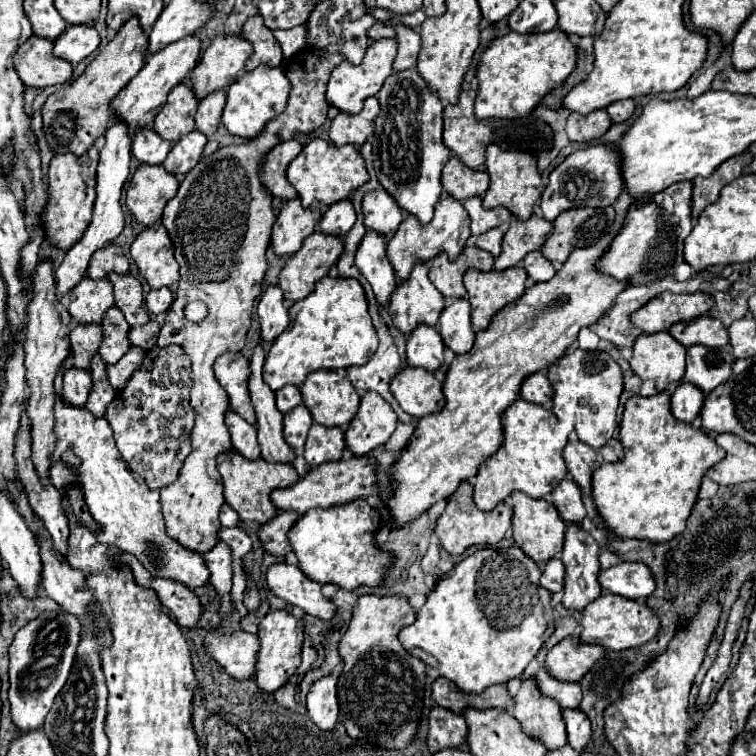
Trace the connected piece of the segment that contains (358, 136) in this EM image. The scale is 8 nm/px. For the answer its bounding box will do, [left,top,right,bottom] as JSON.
[330,97,380,147]

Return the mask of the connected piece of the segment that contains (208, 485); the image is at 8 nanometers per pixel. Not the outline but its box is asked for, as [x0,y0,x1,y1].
[158,47,342,553]

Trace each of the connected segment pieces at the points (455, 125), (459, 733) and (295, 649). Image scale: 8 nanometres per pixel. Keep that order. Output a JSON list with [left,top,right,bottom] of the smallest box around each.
[[444,91,552,169],[426,707,466,753],[254,609,304,693]]

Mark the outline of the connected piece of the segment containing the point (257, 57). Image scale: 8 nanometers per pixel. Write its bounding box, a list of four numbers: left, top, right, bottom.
[244,15,282,71]

